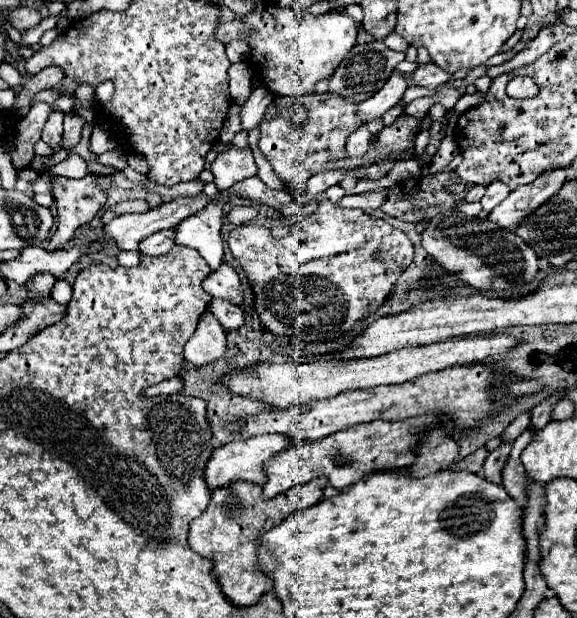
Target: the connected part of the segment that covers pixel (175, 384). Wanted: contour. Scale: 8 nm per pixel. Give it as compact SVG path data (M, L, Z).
M173 377L173 379L161 381L157 385L147 387L147 391L145 391L145 395L161 395L161 393L183 393L181 377Z

